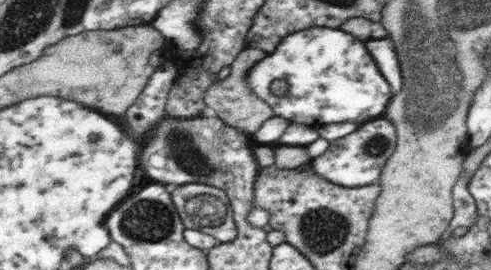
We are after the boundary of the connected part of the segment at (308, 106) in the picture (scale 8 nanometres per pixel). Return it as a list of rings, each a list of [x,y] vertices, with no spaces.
[[[311,28],[287,36],[275,51],[251,66],[245,81],[255,95],[273,108],[275,116],[315,127],[327,127],[327,123],[345,121],[363,124],[385,113],[391,99],[389,83],[379,73],[365,42],[339,28]]]

